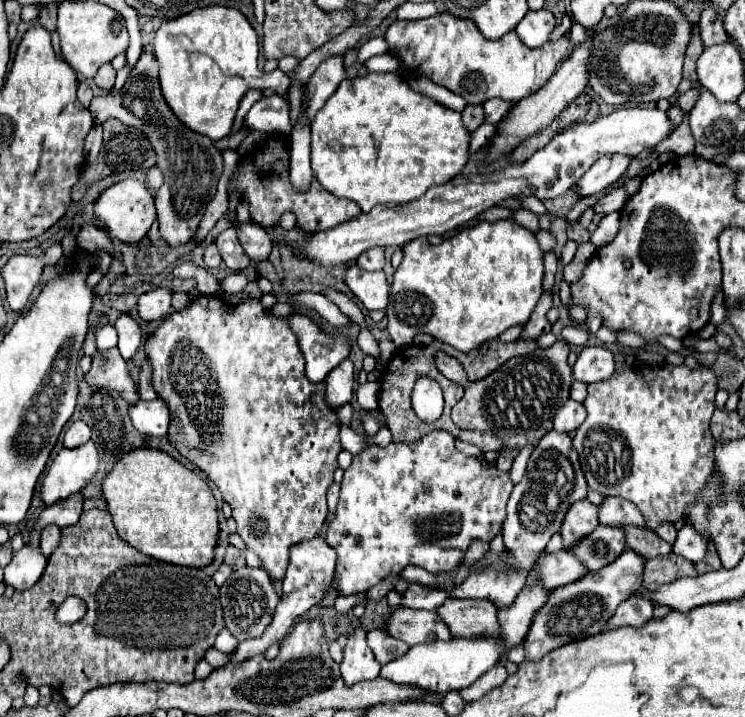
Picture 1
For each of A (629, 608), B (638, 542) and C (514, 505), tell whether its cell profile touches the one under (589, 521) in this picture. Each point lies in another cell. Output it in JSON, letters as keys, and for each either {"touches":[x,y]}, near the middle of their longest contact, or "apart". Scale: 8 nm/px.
{"A":"apart","B":"apart","C":{"touches":[568,510]}}

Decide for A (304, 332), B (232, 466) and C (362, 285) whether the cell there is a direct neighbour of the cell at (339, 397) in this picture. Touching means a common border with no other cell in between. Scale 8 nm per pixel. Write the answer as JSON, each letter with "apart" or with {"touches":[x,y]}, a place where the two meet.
{"A":{"touches":[334,367]},"B":{"touches":[325,397]},"C":"apart"}

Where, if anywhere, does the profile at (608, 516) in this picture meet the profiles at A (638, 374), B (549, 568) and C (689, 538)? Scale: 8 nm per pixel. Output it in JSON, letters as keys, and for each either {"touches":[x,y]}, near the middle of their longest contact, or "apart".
{"A":{"touches":[633,505]},"B":"apart","C":"apart"}

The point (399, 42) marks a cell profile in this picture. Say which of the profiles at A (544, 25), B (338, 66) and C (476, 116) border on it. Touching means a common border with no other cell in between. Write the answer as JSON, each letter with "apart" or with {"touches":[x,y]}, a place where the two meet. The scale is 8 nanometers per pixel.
{"A":{"touches":[526,44]},"B":"apart","C":{"touches":[475,104]}}

